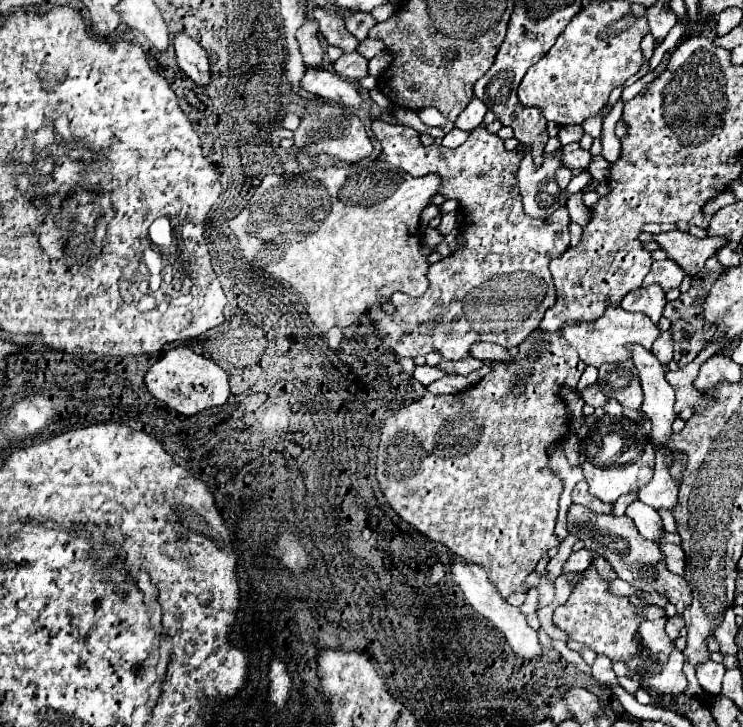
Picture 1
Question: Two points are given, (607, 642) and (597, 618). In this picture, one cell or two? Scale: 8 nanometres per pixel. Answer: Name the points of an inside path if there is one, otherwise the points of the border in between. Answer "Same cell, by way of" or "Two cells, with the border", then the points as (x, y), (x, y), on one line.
Same cell, by way of (603, 630)

